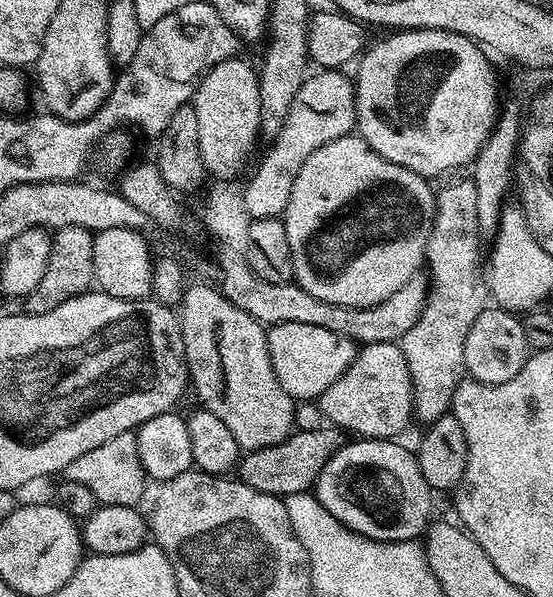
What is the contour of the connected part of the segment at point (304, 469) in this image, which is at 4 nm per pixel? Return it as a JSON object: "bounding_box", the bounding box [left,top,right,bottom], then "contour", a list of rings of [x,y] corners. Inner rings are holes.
{"bounding_box":[237,425,342,498],"contour":[[[334,425],[298,429],[273,446],[250,449],[237,464],[237,476],[245,486],[253,486],[253,490],[261,490],[270,496],[286,498],[297,492],[306,492],[318,479],[325,462],[342,444],[342,431]]]}

